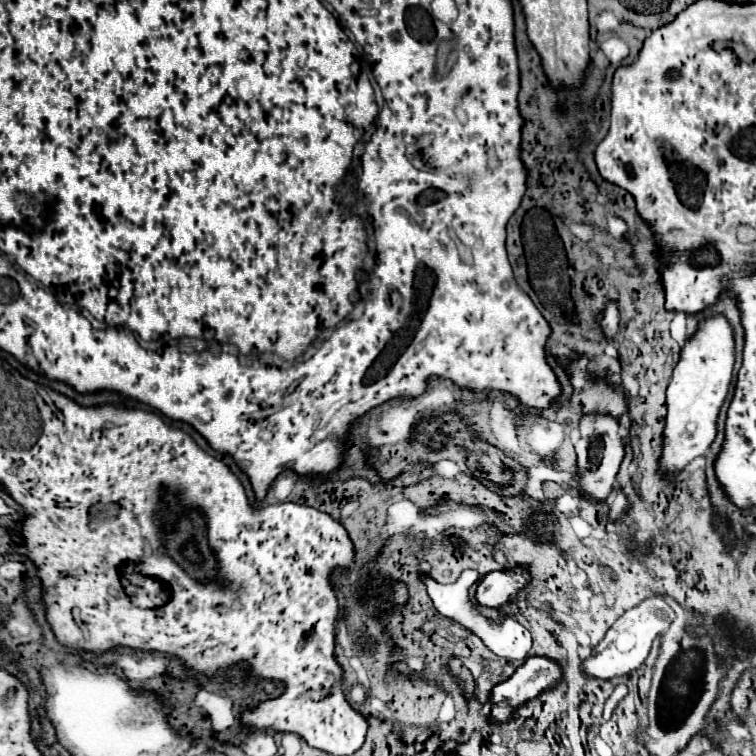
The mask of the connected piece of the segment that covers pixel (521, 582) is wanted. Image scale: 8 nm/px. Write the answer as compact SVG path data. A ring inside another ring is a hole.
M525 567L487 573L477 585L477 601L485 607L497 609L503 603L515 599L519 589L523 589L527 583L529 573Z

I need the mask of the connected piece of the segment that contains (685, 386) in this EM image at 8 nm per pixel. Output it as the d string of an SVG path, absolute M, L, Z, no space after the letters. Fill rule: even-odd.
M725 315L699 321L695 333L685 341L681 359L667 389L667 427L663 439L661 467L667 477L679 473L689 461L705 455L717 437L717 417L727 397L735 363L735 331Z

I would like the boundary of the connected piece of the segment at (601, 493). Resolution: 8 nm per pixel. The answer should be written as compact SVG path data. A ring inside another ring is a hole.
M587 413L579 421L579 439L575 441L579 495L593 503L605 503L615 487L615 477L625 457L625 441L619 427L619 421L607 413Z

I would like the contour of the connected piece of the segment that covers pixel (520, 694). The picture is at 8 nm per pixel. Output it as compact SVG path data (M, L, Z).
M529 657L513 677L501 681L491 691L491 721L505 723L513 711L529 699L535 699L543 689L549 689L561 679L561 667L547 657Z

